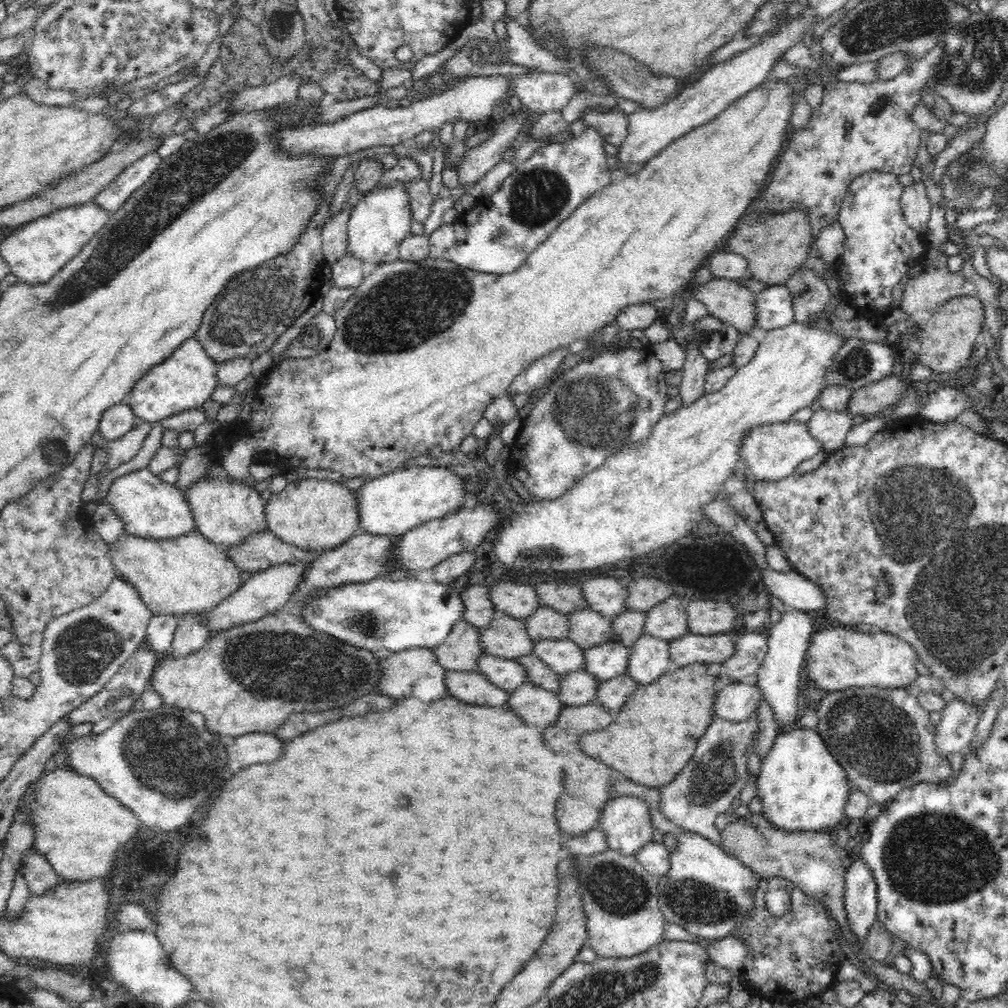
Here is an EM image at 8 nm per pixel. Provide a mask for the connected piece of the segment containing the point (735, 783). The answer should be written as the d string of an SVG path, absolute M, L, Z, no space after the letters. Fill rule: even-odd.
M756 711L750 716L747 726L720 717L713 718L714 722L698 740L694 756L678 774L678 778L659 789L662 800L660 809L672 823L686 832L706 837L718 846L722 844L722 833L715 827L715 820L719 814L730 809L750 778L748 756L756 747L755 728L752 726L757 725L757 722Z

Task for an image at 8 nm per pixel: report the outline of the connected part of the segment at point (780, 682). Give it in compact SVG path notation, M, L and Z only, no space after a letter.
M786 610L775 625L769 625L767 654L761 668L757 670L757 685L761 696L769 702L779 734L795 726L801 713L800 673L814 634L812 618L806 611Z

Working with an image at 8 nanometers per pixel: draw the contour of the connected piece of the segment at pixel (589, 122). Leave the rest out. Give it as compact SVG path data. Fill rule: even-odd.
M590 107L583 111L580 118L585 128L597 130L605 142L612 146L618 147L628 136L628 114L618 107L608 111Z

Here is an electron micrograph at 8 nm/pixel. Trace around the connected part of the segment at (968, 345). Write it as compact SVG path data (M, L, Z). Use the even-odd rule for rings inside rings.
M976 297L951 298L940 309L932 312L932 316L921 329L921 349L916 357L924 365L928 366L936 374L956 372L966 366L968 358L972 356L972 350L984 323L984 304Z

